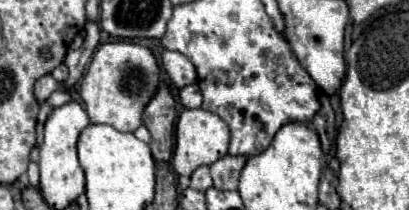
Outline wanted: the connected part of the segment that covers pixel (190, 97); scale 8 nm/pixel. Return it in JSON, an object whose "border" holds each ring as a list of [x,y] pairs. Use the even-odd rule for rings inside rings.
{"border":[[[190,84],[180,90],[180,102],[184,108],[200,108],[202,106],[202,92],[198,84]]]}

